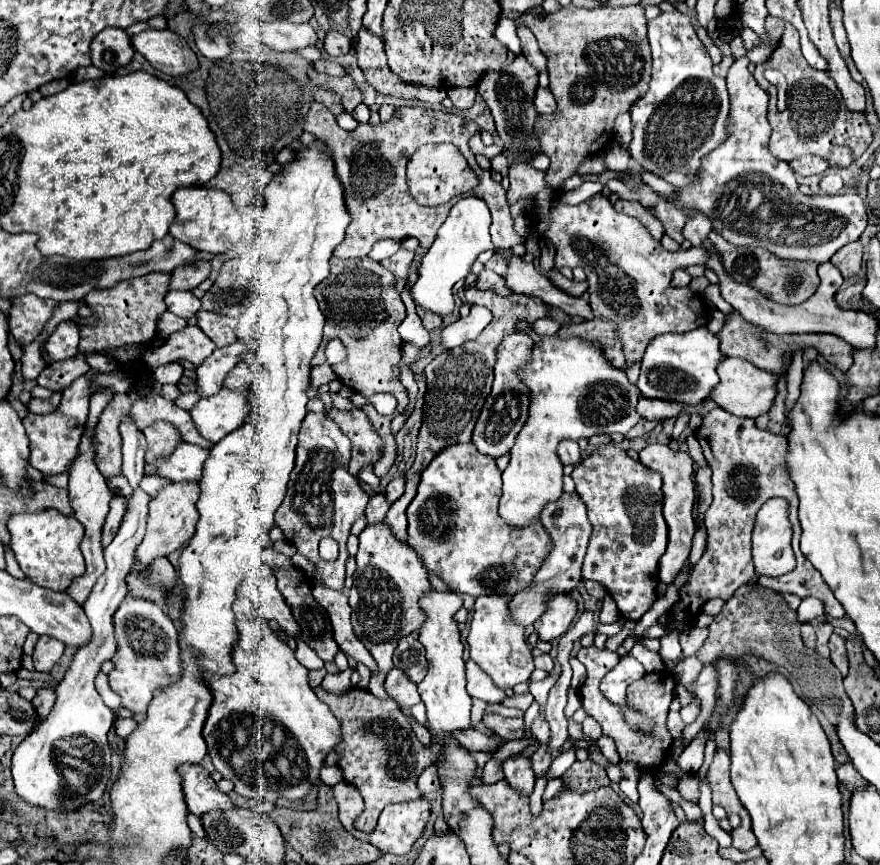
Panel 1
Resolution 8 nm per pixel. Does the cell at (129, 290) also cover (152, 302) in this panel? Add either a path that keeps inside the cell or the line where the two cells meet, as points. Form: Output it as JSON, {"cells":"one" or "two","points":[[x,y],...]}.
{"cells":"one","points":[[129,296]]}

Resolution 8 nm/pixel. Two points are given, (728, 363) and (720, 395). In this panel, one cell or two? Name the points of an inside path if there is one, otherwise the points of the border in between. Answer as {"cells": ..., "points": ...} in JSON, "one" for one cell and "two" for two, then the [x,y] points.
{"cells":"one","points":[[736,384]]}

